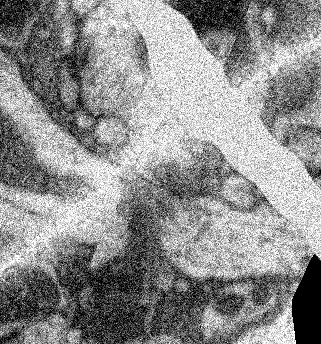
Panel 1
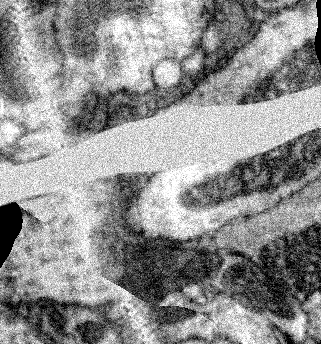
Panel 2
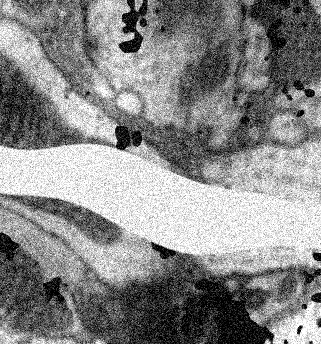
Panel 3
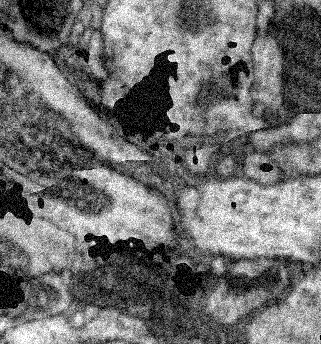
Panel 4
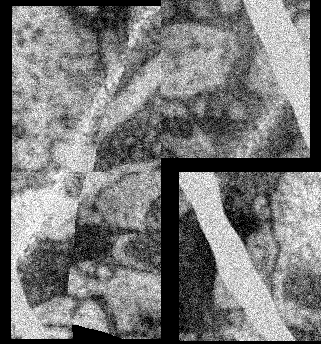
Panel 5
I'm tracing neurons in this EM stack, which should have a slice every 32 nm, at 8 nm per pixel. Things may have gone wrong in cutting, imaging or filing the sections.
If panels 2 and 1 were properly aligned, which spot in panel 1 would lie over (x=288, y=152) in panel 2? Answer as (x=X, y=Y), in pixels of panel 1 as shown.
(x=0, y=156)

